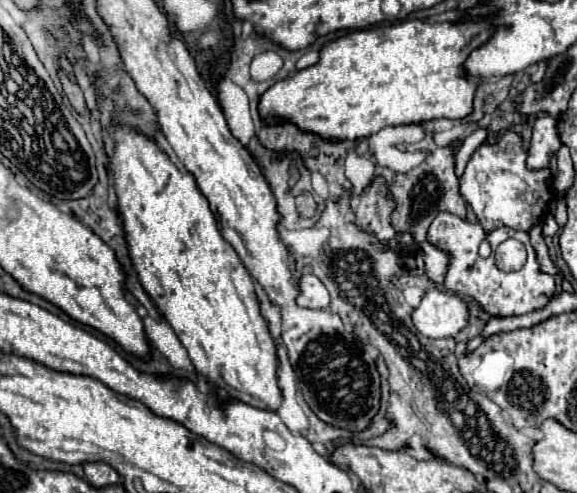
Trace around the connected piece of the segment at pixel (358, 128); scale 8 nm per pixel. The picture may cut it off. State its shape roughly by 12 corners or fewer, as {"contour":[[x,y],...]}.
{"contour":[[406,20],[320,48],[266,124],[326,142],[466,118],[488,20]]}

